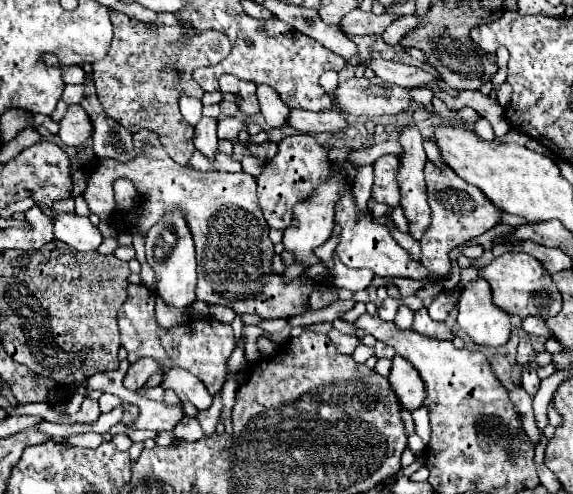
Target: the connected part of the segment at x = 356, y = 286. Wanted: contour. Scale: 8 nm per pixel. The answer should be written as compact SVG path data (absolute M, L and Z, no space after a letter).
M333 253L333 268L329 268L329 274L333 280L333 284L337 288L345 288L345 290L365 290L369 286L369 282L373 280L375 274L368 268L351 269L345 264L341 264L336 253Z

